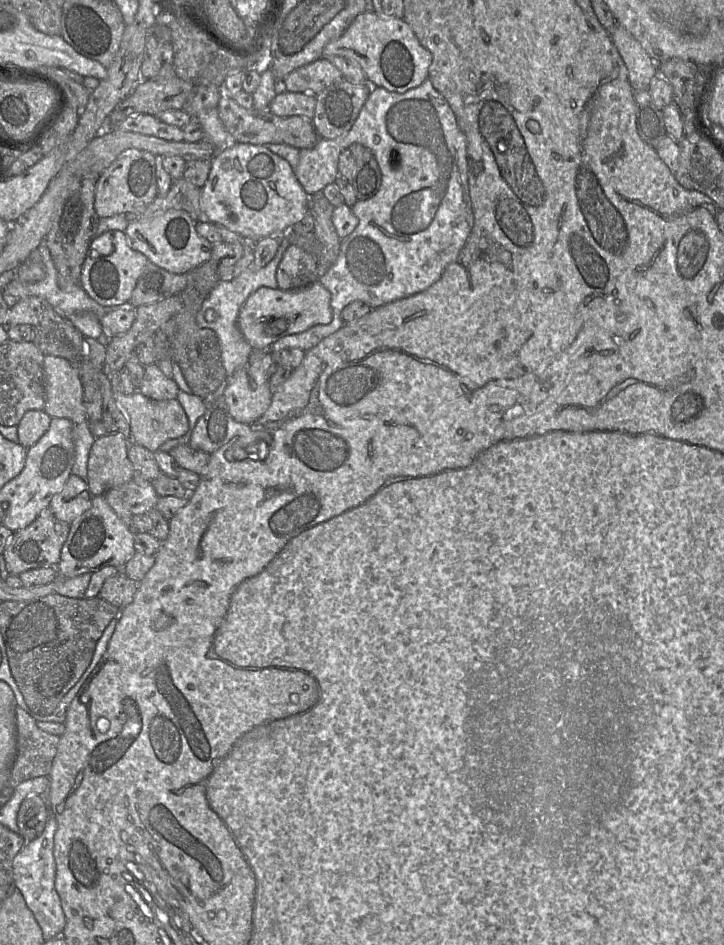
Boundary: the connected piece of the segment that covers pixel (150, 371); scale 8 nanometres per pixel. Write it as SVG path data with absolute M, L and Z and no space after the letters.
M154 363L145 367L138 391L149 399L163 401L177 399L179 388L173 378L166 377Z

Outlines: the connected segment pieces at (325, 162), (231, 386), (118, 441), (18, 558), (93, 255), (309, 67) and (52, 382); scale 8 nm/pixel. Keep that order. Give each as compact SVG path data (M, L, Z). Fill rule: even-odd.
M429 78L404 93L372 87L347 133L335 139L319 138L314 147L299 150L299 162L294 173L308 196L322 192L327 185L336 181L339 176L339 155L353 143L359 143L373 153L382 181L379 191L372 198L357 200L351 207L358 218L358 225L350 235L341 240L336 262L318 278L331 294L333 319L329 324L315 325L303 332L284 336L271 345L270 352L286 348L299 348L306 352L313 348L344 325L341 312L346 305L356 300L375 309L426 290L458 257L471 235L474 215L468 183L467 139L447 100L433 87Z
M247 364L229 376L223 396L232 418L251 425L269 408L272 394L269 377L260 368Z
M112 432L95 438L88 459L87 483L93 496L122 487L134 477L134 468L128 458L130 438Z
M44 509L31 524L13 532L2 553L8 573L18 576L29 569L56 567L69 530L70 524L57 519L51 510Z
M108 230L90 242L79 283L91 299L104 307L127 306L148 262L144 254L131 247L125 232Z
M322 57L288 74L284 79L284 89L288 92L317 95L342 79L341 71Z
M46 355L43 360L43 385L45 391L45 406L43 411L51 418L67 418L73 424L89 422L83 405L83 389L78 368L68 360Z

